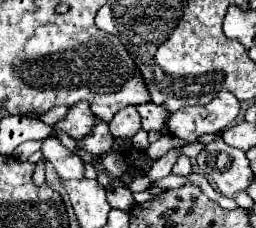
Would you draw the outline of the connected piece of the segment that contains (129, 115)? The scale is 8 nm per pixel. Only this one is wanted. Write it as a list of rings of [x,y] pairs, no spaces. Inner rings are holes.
[[[126,106],[126,110],[116,112],[108,126],[114,138],[132,138],[140,130],[140,114],[136,106]]]

